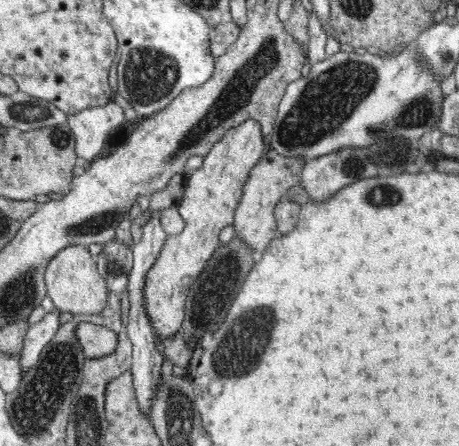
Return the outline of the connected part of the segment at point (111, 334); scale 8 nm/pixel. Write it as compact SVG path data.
M80 323L76 328L76 341L82 346L82 352L88 358L99 358L112 353L117 346L117 333L110 324L94 325L94 323Z

